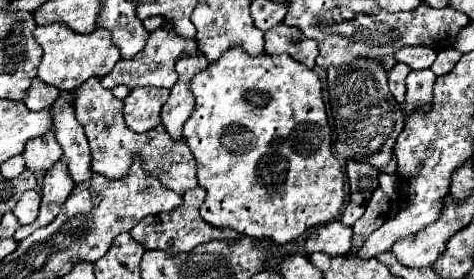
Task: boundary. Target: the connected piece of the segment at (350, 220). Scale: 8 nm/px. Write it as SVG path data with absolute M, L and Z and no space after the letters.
M349 160L347 178L349 178L349 204L345 206L341 222L345 226L353 226L363 216L373 190L379 186L377 182L379 172L371 164Z

